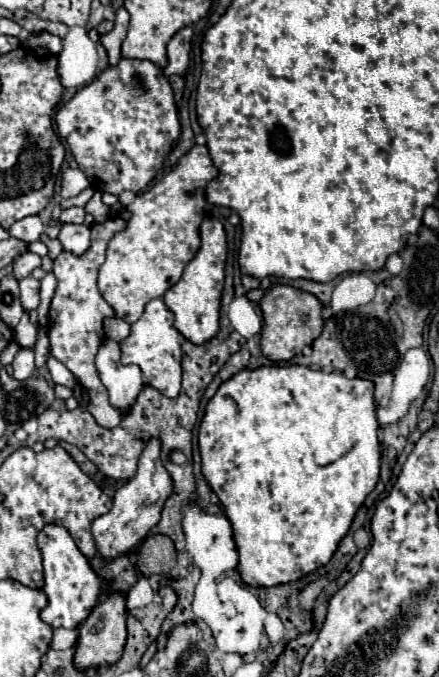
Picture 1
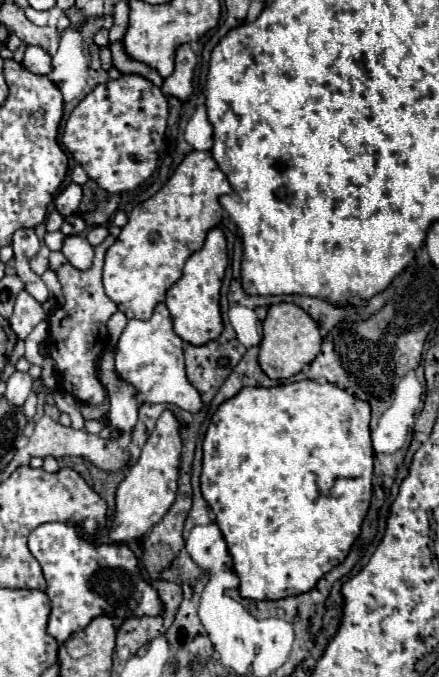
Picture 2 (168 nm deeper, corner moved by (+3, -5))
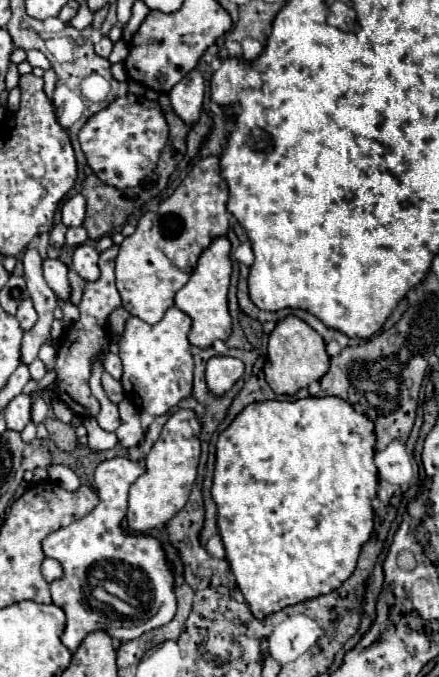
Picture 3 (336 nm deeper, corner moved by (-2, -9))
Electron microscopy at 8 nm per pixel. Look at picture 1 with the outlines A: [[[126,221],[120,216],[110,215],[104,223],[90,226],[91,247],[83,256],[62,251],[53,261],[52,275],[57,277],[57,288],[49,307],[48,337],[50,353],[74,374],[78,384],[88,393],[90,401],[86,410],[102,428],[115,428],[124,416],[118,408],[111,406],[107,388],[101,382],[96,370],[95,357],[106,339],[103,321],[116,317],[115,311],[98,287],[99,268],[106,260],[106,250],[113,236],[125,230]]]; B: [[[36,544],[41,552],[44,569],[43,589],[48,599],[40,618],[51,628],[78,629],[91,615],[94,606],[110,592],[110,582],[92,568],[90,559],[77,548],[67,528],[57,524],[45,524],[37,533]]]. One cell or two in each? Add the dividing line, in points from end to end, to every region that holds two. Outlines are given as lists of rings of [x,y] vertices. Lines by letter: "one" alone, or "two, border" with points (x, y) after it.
A: one
B: one

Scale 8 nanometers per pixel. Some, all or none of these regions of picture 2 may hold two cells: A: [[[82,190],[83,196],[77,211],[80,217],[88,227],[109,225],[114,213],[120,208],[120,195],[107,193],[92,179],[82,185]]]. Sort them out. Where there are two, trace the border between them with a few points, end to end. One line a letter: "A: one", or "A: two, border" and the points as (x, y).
A: one

